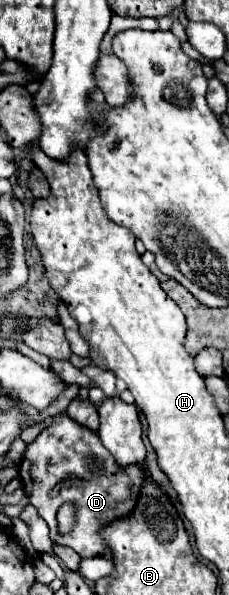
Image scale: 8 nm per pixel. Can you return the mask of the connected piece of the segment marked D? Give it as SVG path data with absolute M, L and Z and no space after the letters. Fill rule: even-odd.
M62 412L54 416L52 424L46 426L34 438L34 442L26 444L26 452L20 464L20 480L30 504L36 506L38 514L46 520L52 542L76 550L80 558L94 558L104 552L104 540L100 536L100 530L110 524L110 520L122 518L126 516L126 512L130 512L130 508L134 508L144 476L142 466L138 464L118 468L114 456L110 456L110 452L102 448L98 434L70 420L70 416ZM70 476L76 476L78 482L72 486L62 486L62 482ZM52 488L60 488L56 498L48 496ZM64 502L70 502L76 508L76 520L70 534L58 532L56 514Z

